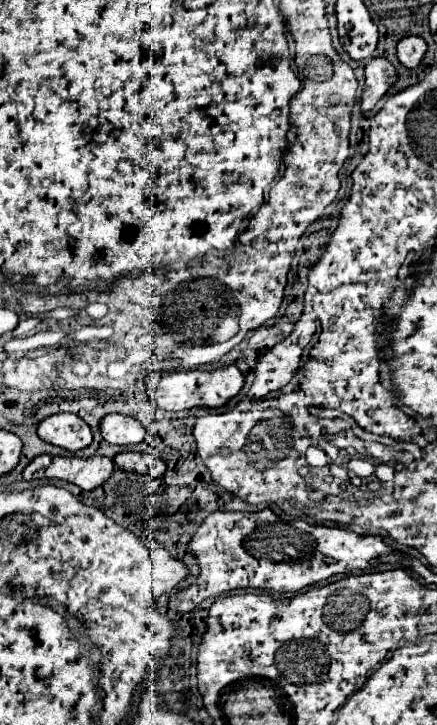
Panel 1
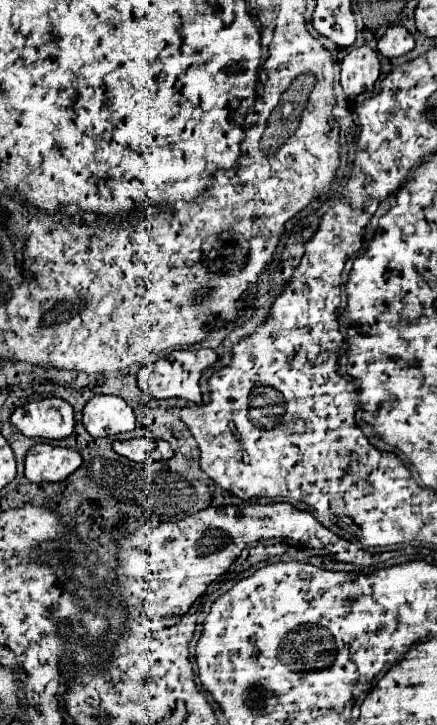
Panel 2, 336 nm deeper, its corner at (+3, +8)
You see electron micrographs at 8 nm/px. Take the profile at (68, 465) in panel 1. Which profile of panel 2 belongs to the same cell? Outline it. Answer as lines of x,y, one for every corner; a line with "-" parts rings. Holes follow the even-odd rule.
35,444
25,458
25,476
31,482
61,482
81,466
81,454
71,448

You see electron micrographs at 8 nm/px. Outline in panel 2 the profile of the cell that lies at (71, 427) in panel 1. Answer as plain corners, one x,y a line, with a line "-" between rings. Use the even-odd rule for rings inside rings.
45,398
17,406
11,414
11,424
27,438
61,440
73,434
75,412
61,398

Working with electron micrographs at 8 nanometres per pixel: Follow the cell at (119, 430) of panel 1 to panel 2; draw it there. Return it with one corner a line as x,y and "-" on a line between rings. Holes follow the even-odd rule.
93,396
83,408
83,426
93,436
115,436
135,428
133,408
119,396

